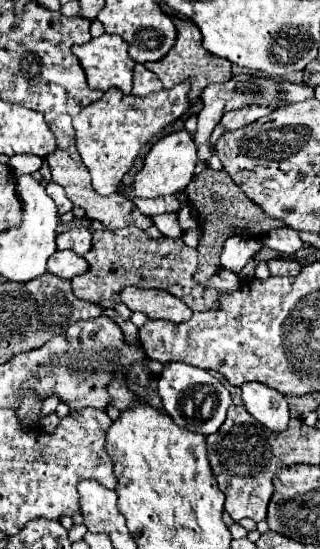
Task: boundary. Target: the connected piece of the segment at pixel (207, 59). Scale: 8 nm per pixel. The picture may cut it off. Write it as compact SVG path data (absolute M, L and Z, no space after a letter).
M175 18L173 20L177 26L177 42L173 46L173 50L169 50L169 54L159 60L159 62L145 62L143 66L147 70L151 70L153 74L157 74L157 78L163 82L163 88L173 88L175 84L181 82L189 82L191 84L191 92L189 92L189 102L197 100L201 96L201 92L205 90L207 84L217 84L217 82L227 82L231 78L231 62L221 60L219 56L209 54L203 46L201 46L201 32L195 28L193 22L183 20L183 18Z

